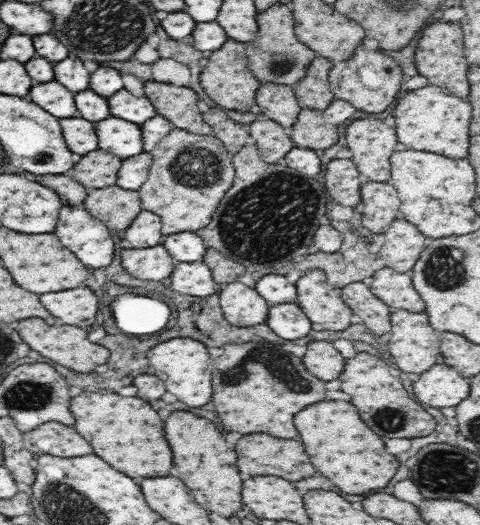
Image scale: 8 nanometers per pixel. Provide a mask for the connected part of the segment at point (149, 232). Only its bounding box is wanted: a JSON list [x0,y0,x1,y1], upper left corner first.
[124,210,163,249]

